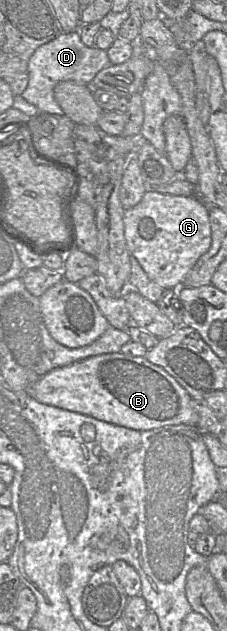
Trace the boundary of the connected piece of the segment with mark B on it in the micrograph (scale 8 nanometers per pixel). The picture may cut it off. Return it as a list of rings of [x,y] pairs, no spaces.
[[[122,352],[92,356],[49,371],[29,385],[27,392],[40,403],[134,430],[179,424],[198,429],[199,416],[191,405],[191,396],[174,377],[145,356]]]

